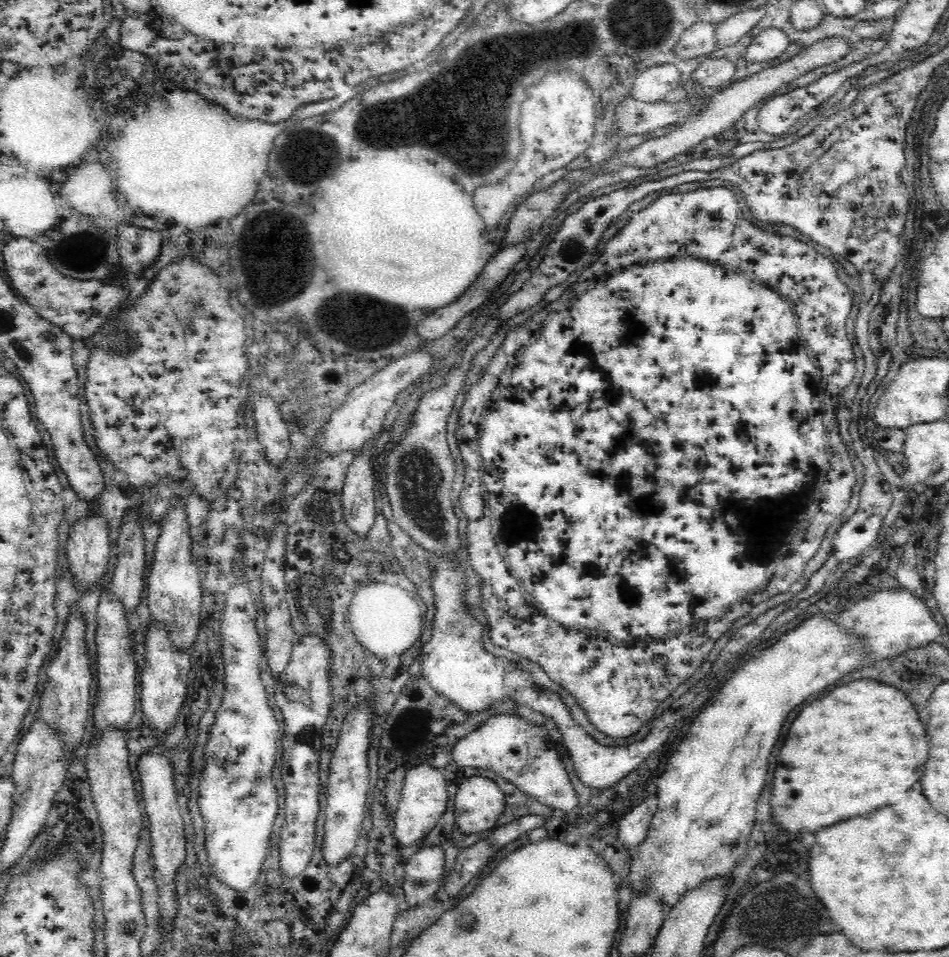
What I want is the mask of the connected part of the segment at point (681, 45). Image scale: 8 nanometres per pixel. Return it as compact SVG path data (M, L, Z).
M698 21L680 36L674 48L674 55L680 59L689 59L710 54L717 48L716 25Z

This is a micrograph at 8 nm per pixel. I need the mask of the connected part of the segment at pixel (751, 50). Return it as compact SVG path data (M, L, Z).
M776 27L763 30L751 39L744 53L746 61L764 62L775 59L788 48L788 35Z

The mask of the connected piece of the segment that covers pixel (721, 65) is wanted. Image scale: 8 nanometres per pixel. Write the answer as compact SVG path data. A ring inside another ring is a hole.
M726 58L708 59L692 72L692 79L702 87L717 91L734 82L735 72L735 64Z

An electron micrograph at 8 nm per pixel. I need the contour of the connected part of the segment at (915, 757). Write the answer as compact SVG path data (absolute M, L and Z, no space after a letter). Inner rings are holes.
M852 682L850 686L838 686L828 696L802 708L788 732L777 757L770 814L774 822L790 834L802 830L814 834L820 828L840 822L840 818L866 816L868 812L890 804L890 798L908 792L912 784L922 778L928 760L926 732L914 706L900 690L884 684Z

